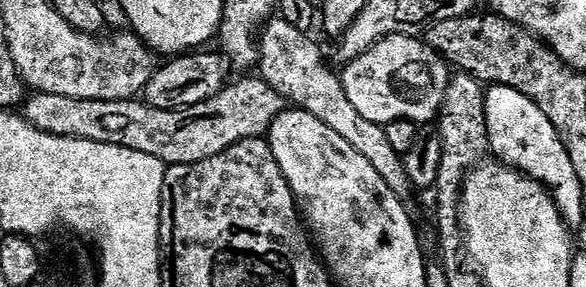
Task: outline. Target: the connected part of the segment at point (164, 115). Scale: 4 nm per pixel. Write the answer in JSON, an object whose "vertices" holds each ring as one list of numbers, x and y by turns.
{"vertices":[[261,78,254,79,232,79,213,98,197,102,197,106,177,110,150,108,139,98,82,100,65,98,61,94,35,92,26,97,21,115,45,134,112,144,137,150,141,154,153,154,153,158,160,160,164,166,205,162,229,150,229,146,237,146,237,142,266,137,272,122,285,111,283,96]]}

